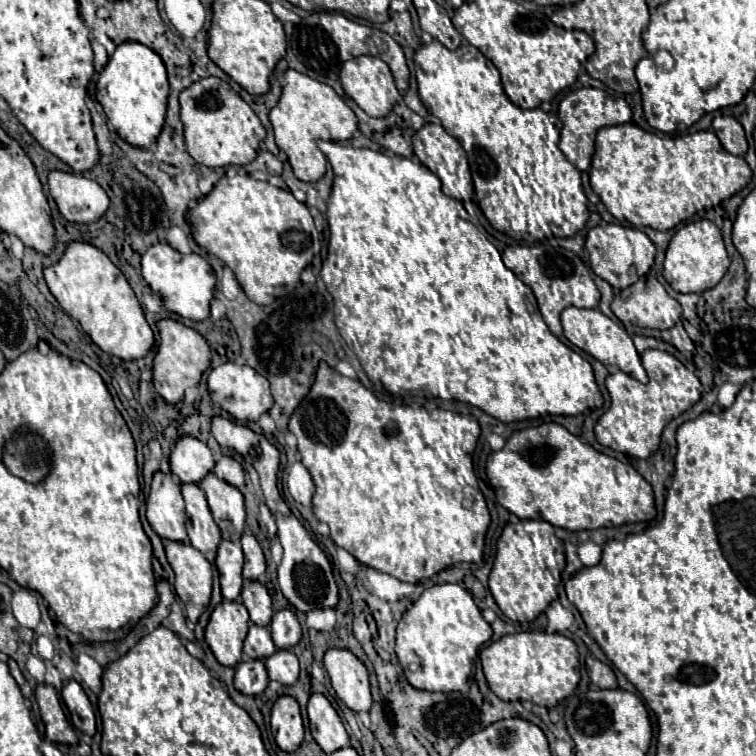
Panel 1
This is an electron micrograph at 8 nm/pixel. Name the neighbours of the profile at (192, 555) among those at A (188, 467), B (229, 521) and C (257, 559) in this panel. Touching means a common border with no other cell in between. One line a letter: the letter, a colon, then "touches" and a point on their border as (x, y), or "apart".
A: apart
B: apart
C: apart

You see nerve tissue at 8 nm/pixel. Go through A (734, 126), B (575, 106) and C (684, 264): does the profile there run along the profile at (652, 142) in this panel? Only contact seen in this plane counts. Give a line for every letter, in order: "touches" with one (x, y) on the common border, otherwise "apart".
A: touches (724, 147)
B: touches (595, 138)
C: touches (684, 222)

